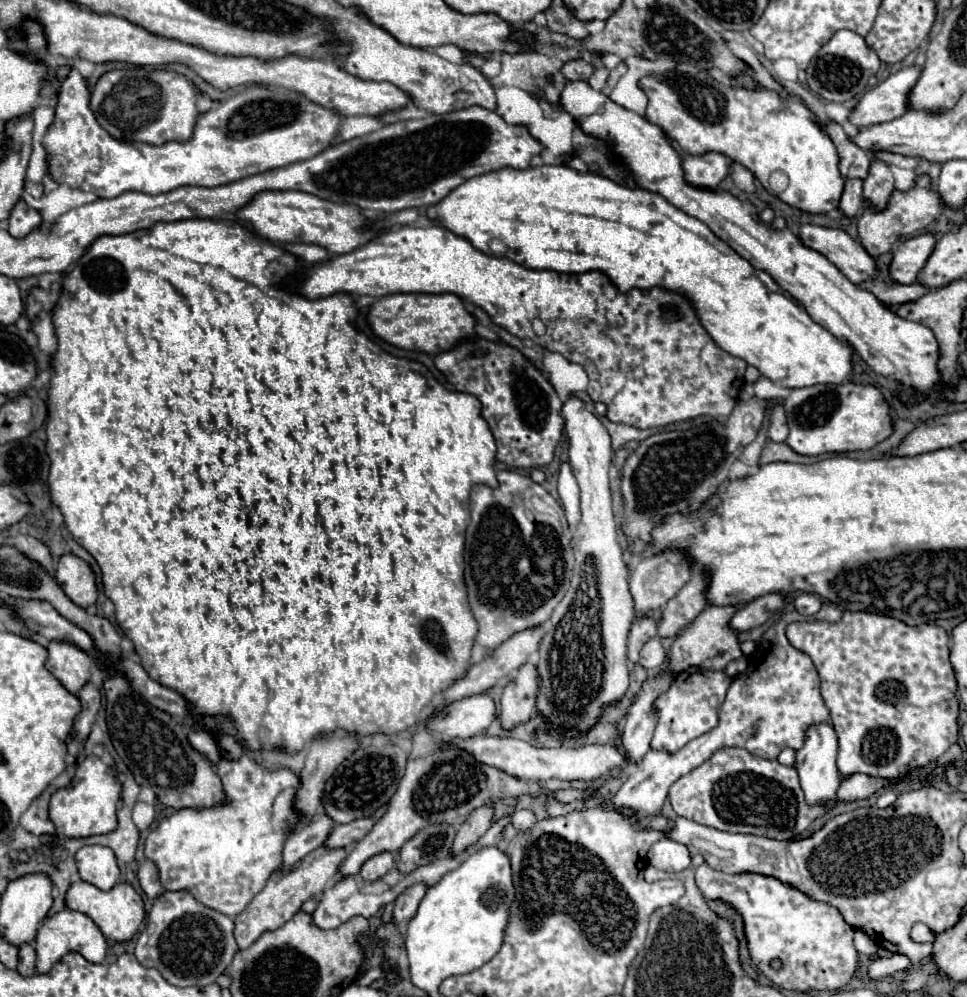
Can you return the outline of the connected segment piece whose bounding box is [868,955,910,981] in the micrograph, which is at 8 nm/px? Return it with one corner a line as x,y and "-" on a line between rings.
892,955
888,959
880,959
880,971
868,971
868,975
870,975
870,979
878,981
882,977
888,977
888,975
896,973
896,971
908,969
908,965
910,965
908,957
904,957
904,955

